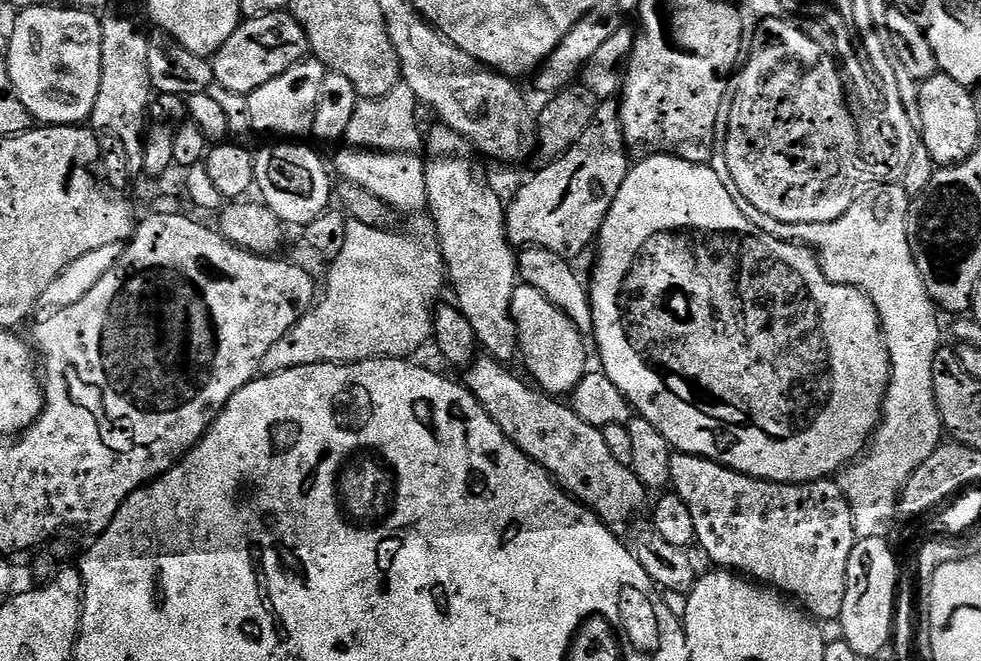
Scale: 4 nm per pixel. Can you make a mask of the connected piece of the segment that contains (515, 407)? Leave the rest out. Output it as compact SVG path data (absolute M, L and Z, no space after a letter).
M484 354L472 361L463 373L462 383L522 454L545 468L573 500L592 511L610 531L624 534L628 523L650 499L644 483L633 474L629 465L618 462L618 458L610 454L601 429L590 426L590 422L582 422L567 403L545 394L531 383L523 384L508 371L512 370Z

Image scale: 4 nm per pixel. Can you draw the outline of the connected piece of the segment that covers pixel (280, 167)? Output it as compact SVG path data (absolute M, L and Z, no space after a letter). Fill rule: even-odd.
M280 142L272 152L272 161L268 164L268 177L264 180L263 203L268 205L270 211L275 214L286 226L301 224L307 226L313 224L320 216L329 211L328 204L334 200L334 180L328 177L328 168L320 161L316 152L311 152L304 142Z

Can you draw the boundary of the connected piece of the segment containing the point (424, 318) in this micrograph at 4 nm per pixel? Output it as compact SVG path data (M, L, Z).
M349 219L346 246L342 248L342 254L331 261L328 285L325 288L323 285L322 295L307 316L276 343L274 351L266 354L263 371L271 374L311 364L357 364L363 360L415 357L415 352L427 340L429 343L433 339L434 313L444 284L446 288L446 269L436 237L436 227L432 225L431 219L423 219L414 221L409 232L376 230Z

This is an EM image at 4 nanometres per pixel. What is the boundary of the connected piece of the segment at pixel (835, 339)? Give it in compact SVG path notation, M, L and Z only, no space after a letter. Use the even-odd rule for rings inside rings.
M652 154L641 164L633 163L628 169L626 182L622 182L622 190L618 190L618 198L614 198L614 206L606 214L604 224L600 228L598 237L598 248L600 244L600 253L596 256L596 269L592 272L592 284L590 280L590 295L592 298L592 313L594 314L594 326L592 327L592 336L596 340L596 348L600 351L599 367L618 386L618 390L627 398L629 404L643 419L649 420L656 429L666 439L673 449L677 452L688 452L692 456L704 456L707 460L717 460L719 464L725 464L727 468L732 468L735 472L745 472L748 476L756 476L759 480L774 480L781 484L806 484L813 480L823 480L839 473L845 466L853 463L865 451L870 437L875 433L876 425L880 423L882 409L884 406L884 397L887 393L890 383L890 363L888 360L888 348L884 344L884 334L880 327L880 315L876 312L874 302L860 288L851 288L845 284L835 284L826 278L826 274L820 268L820 261L815 252L807 246L782 242L766 230L758 230L742 210L738 210L734 198L722 186L722 178L711 166L707 164L695 164L680 160L676 156L666 156L663 154Z

